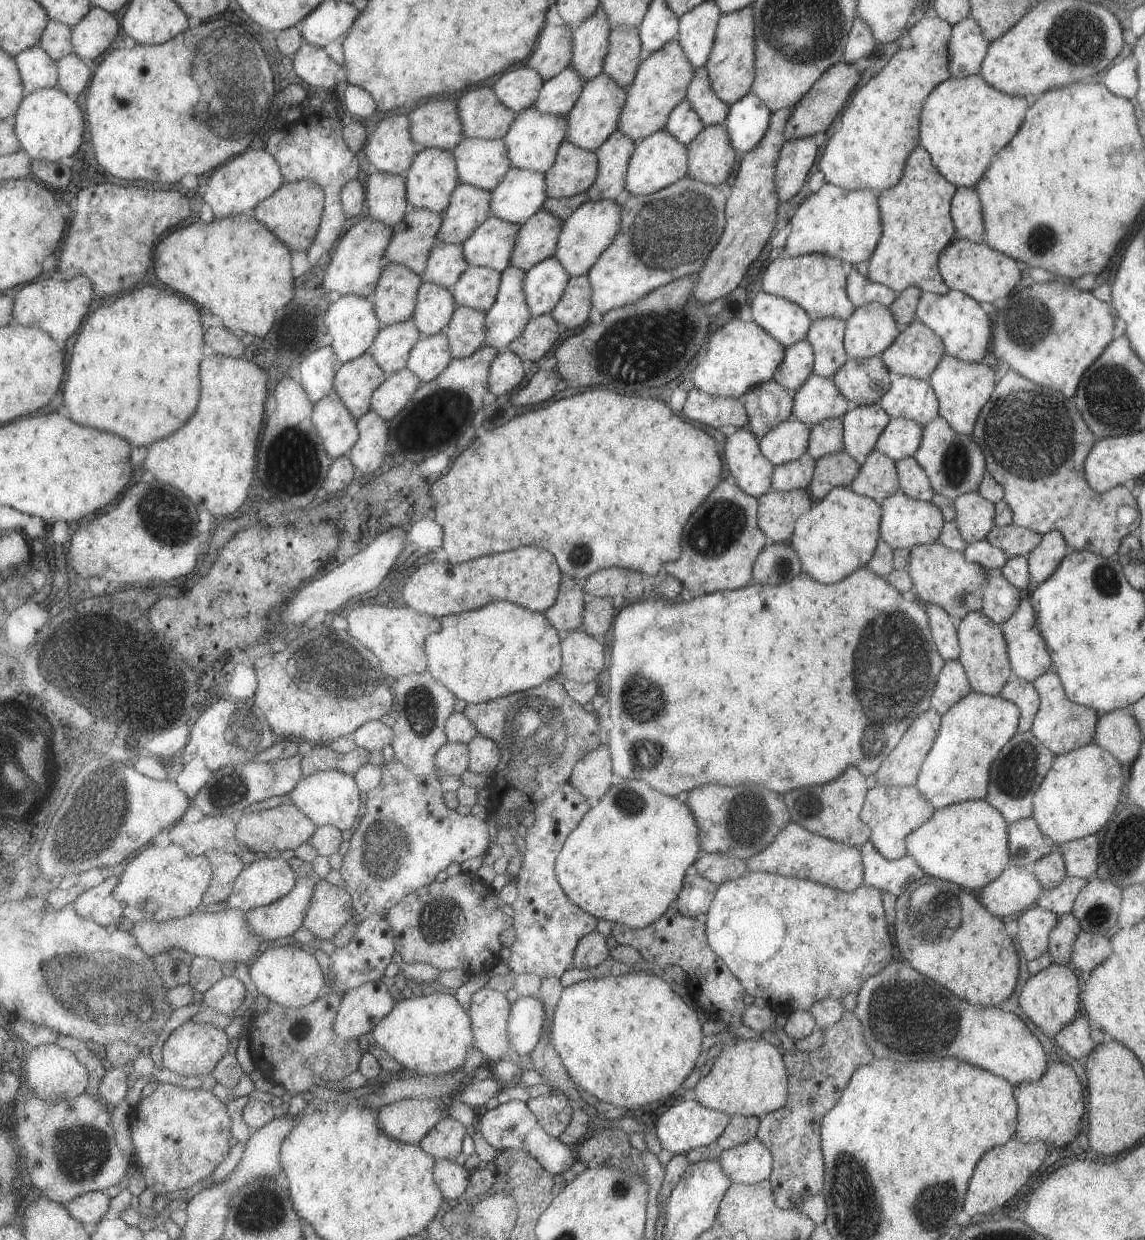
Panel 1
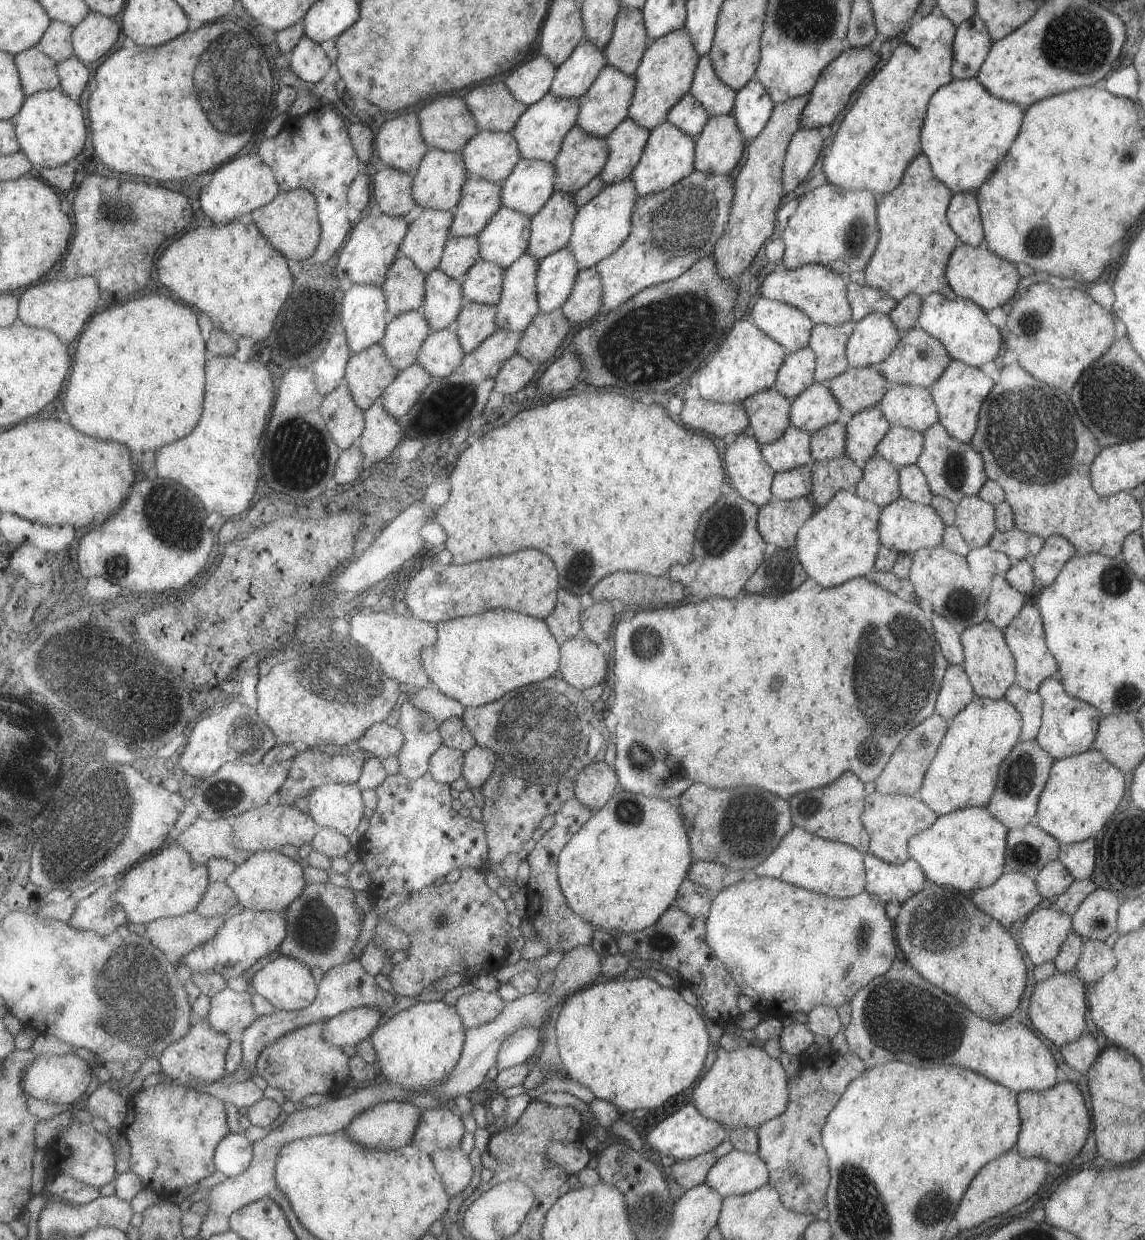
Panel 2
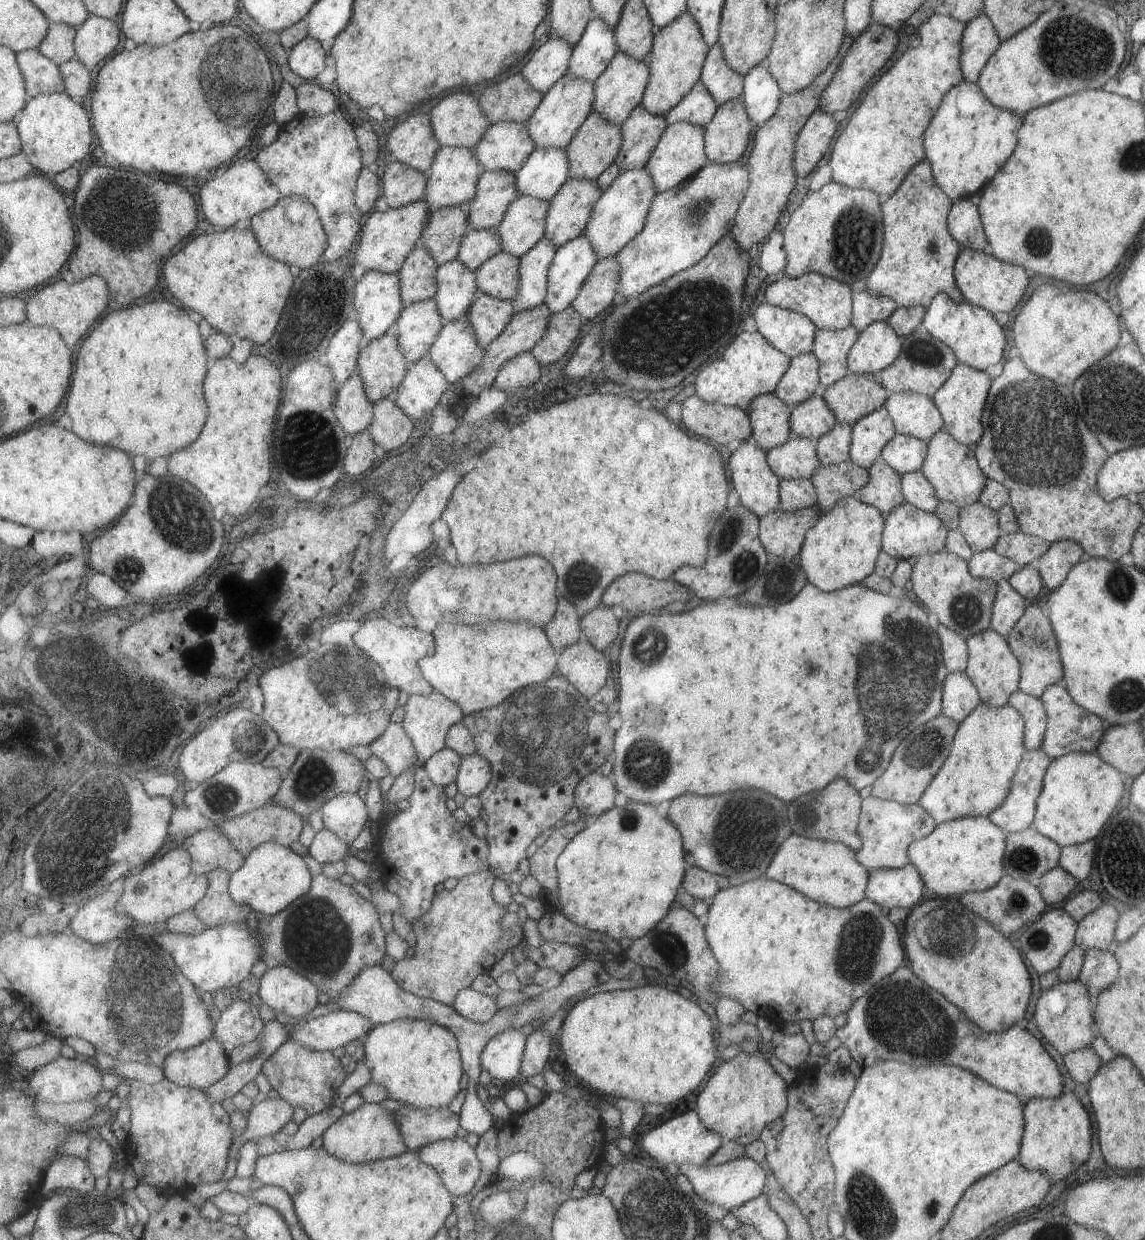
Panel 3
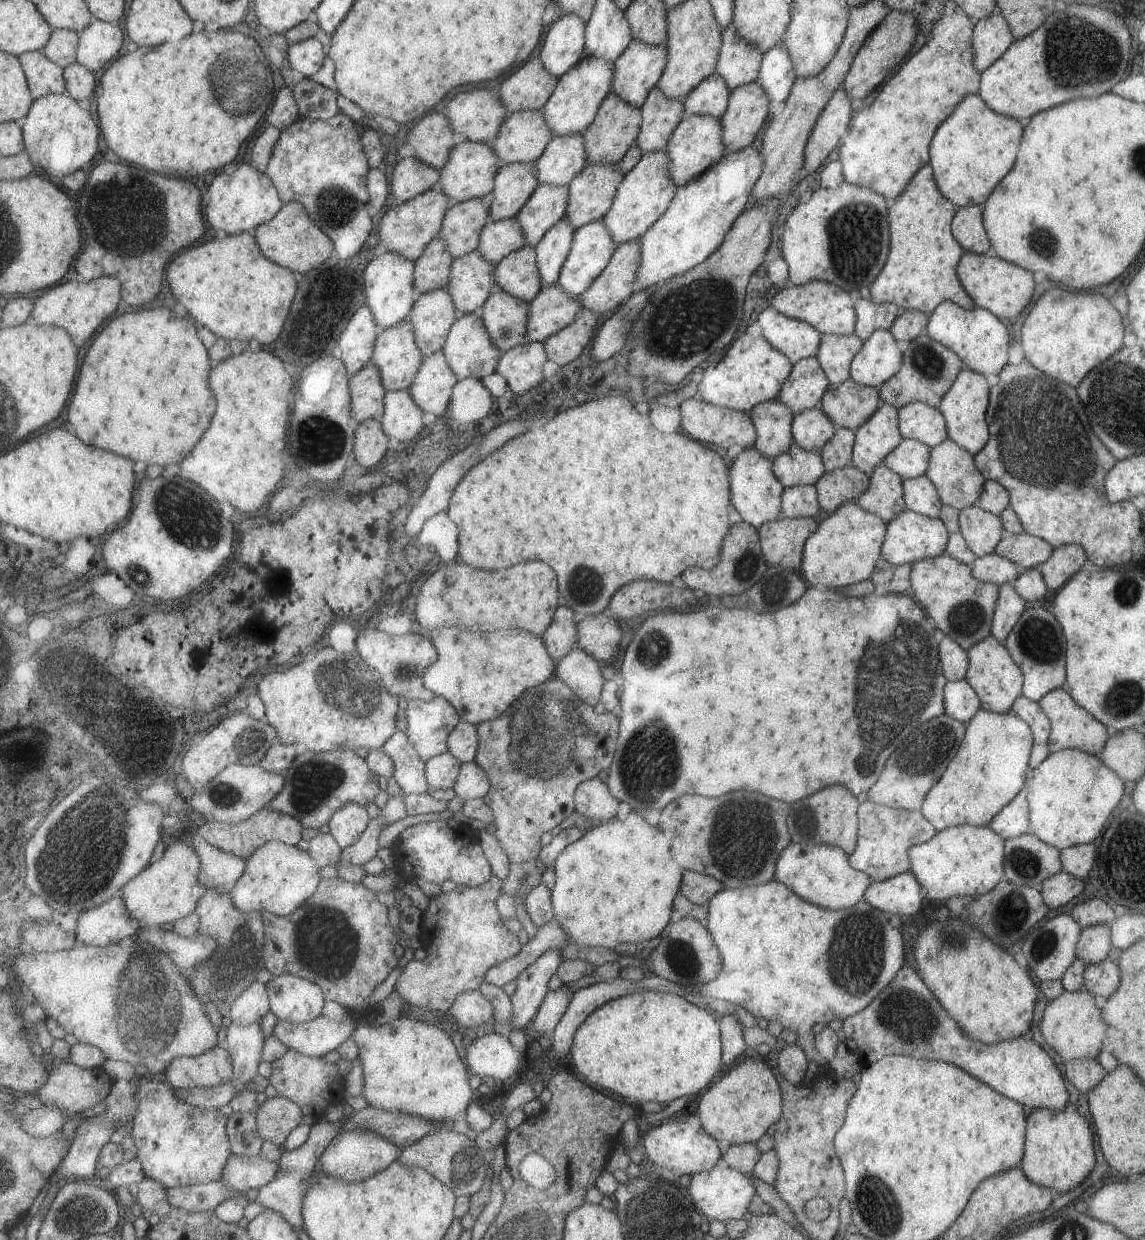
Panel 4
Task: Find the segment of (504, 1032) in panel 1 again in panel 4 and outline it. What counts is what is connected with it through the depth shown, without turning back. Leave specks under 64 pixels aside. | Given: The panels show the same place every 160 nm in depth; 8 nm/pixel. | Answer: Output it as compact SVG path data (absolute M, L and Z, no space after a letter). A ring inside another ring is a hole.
M478 989L462 993L448 1014L453 1014L461 1026L477 1028L492 1020L493 1008Z

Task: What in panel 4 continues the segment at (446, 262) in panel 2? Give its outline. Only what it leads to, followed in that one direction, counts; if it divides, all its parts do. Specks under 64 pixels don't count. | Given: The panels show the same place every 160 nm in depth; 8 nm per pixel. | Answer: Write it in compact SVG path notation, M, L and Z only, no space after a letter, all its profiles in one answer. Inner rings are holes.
M514 218L490 221L480 231L480 242L476 251L491 264L497 264L503 256L525 247L525 240Z

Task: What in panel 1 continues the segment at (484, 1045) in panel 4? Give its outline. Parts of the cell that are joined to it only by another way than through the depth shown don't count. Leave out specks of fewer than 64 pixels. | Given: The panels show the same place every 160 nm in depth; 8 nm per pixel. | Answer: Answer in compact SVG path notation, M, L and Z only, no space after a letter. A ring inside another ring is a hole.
M519 996L508 1018L508 1041L518 1055L532 1052L544 1028L544 1011L537 996Z

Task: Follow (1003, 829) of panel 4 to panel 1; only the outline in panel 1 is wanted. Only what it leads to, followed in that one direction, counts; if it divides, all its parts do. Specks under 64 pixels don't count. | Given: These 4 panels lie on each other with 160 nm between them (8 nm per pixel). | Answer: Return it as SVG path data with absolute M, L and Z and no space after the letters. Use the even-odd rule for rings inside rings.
M1029 730L1015 733L1003 746L990 766L990 777L984 800L997 810L1007 824L1032 816L1032 798L1049 770L1054 754Z

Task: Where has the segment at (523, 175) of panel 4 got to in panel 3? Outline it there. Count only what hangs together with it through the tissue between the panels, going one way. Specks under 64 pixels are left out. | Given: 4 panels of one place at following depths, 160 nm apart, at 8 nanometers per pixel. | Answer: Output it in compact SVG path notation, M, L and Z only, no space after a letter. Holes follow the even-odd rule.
M485 170L469 204L470 229L496 227L504 218L508 206L519 196L514 173Z

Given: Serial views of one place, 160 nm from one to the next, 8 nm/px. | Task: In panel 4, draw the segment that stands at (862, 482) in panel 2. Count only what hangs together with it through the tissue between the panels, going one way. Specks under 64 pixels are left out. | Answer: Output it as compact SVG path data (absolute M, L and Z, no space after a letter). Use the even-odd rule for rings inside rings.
M884 464L877 465L869 475L869 486L855 503L863 510L880 516L885 523L906 510L902 478Z

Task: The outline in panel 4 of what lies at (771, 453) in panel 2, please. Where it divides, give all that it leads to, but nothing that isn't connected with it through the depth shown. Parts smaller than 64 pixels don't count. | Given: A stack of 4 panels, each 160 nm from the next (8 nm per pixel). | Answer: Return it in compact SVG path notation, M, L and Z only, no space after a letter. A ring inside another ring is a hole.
M794 441L786 452L771 460L772 472L783 487L815 485L826 471L820 453L803 450Z

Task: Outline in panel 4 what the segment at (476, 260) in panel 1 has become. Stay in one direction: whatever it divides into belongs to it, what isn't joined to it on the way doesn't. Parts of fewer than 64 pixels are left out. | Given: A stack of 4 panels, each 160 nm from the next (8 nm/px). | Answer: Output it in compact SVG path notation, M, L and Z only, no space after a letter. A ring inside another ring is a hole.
M538 184L532 197L521 206L521 211L515 217L519 222L525 246L535 247L543 234L565 216L567 206L567 185L549 186Z

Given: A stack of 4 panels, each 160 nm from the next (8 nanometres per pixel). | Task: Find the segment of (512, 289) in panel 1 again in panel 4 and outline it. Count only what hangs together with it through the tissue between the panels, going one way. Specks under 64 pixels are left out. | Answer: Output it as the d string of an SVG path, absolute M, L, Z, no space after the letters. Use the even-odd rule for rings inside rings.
M561 218L535 244L535 266L541 287L553 286L556 283L563 260L569 254L573 232L571 224Z

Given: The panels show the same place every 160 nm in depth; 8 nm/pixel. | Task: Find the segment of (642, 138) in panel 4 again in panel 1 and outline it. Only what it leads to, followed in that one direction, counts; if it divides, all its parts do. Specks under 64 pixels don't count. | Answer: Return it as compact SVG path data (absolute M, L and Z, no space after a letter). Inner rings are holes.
M615 129L601 146L594 150L598 160L598 171L593 184L586 190L586 200L617 198L624 188L628 162L635 145L629 137Z

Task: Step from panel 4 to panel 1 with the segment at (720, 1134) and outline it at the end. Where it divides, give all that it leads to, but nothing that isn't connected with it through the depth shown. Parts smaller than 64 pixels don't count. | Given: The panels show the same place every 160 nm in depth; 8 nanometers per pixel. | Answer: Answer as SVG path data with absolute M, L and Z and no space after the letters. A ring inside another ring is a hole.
M736 1039L723 1045L720 1053L715 1057L714 1063L705 1076L695 1083L691 1089L690 1097L701 1106L728 1114L730 1117L755 1117L762 1119L766 1114L781 1108L787 1100L786 1068L782 1055L777 1049L764 1039Z

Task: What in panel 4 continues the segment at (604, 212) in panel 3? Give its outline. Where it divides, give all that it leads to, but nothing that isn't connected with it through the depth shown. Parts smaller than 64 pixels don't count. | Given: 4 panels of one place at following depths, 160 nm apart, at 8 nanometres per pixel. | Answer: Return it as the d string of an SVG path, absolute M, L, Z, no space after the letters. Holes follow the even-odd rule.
M664 150L642 154L641 159L617 186L613 202L605 212L602 222L613 244L619 245L639 239L663 212L667 210L675 192L675 184L669 176L669 156Z

